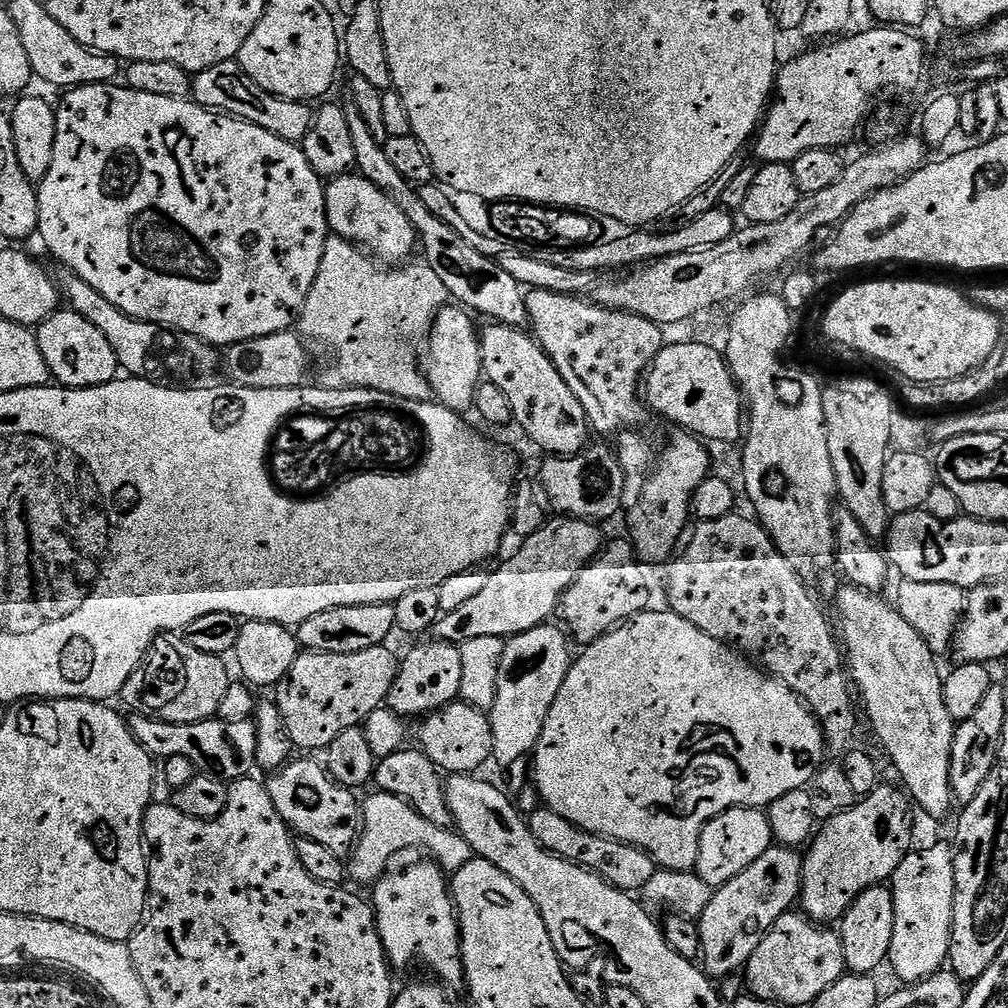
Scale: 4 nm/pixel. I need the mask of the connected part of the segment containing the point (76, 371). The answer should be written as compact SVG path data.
M57 310L38 325L35 333L38 350L42 350L42 358L46 358L48 375L53 381L57 380L57 385L60 388L93 388L117 379L118 365L116 355L106 338L106 334L102 334L102 330L98 330L98 326L93 326L90 322L86 322L86 318L82 318L82 314L71 310Z

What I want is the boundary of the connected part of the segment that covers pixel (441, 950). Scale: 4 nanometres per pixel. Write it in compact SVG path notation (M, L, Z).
M422 858L417 864L408 864L404 872L388 870L371 889L370 903L376 913L376 929L388 956L388 963L399 970L412 964L421 956L424 964L432 972L441 976L445 985L460 984L464 979L464 964L460 960L460 921L456 919L456 905L452 902L450 880L445 870L431 858Z

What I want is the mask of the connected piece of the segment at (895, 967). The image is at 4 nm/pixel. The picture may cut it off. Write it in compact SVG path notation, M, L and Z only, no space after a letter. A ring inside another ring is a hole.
M951 843L917 847L894 870L890 887L894 898L894 938L890 938L887 963L905 985L929 980L948 964L952 941L956 871L954 848Z

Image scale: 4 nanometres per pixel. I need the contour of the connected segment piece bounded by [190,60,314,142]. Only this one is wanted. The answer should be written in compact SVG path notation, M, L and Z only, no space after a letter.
M236 60L218 62L206 70L192 76L191 99L217 112L226 112L240 120L250 122L254 126L262 126L262 130L270 130L270 134L278 134L278 138L293 142L302 142L312 125L314 108L303 100L287 100L281 96L270 94L254 82Z

